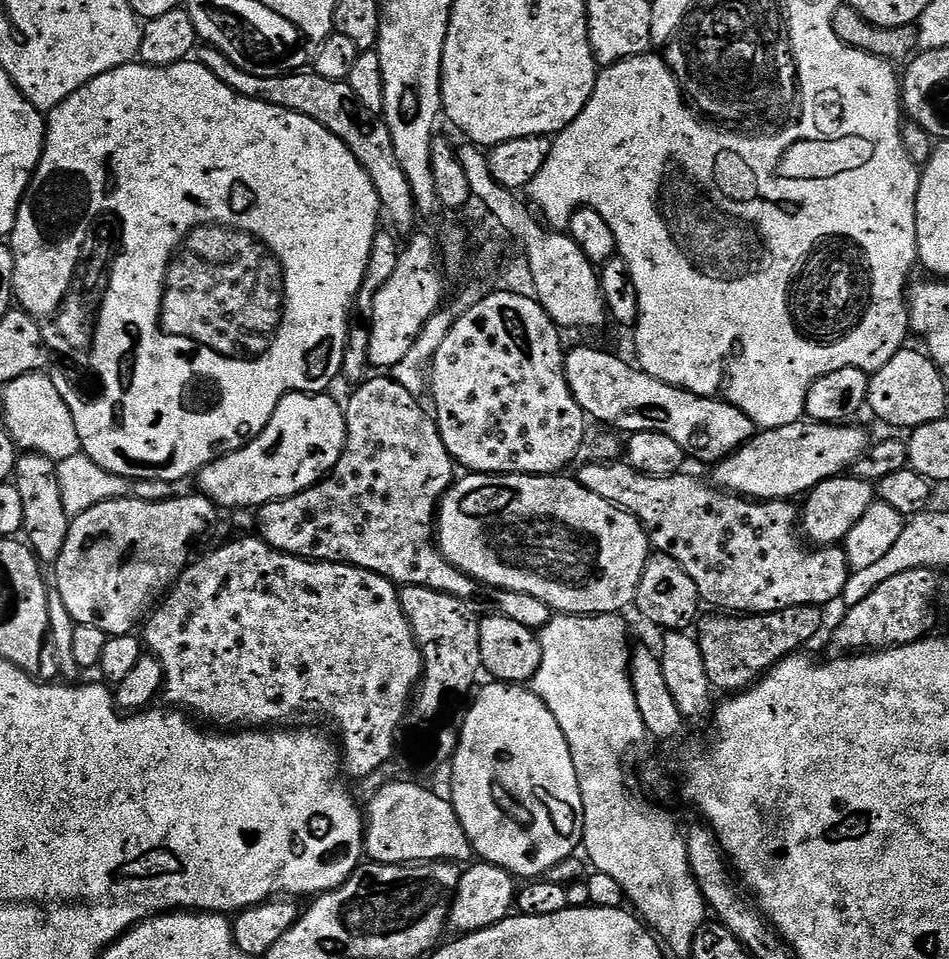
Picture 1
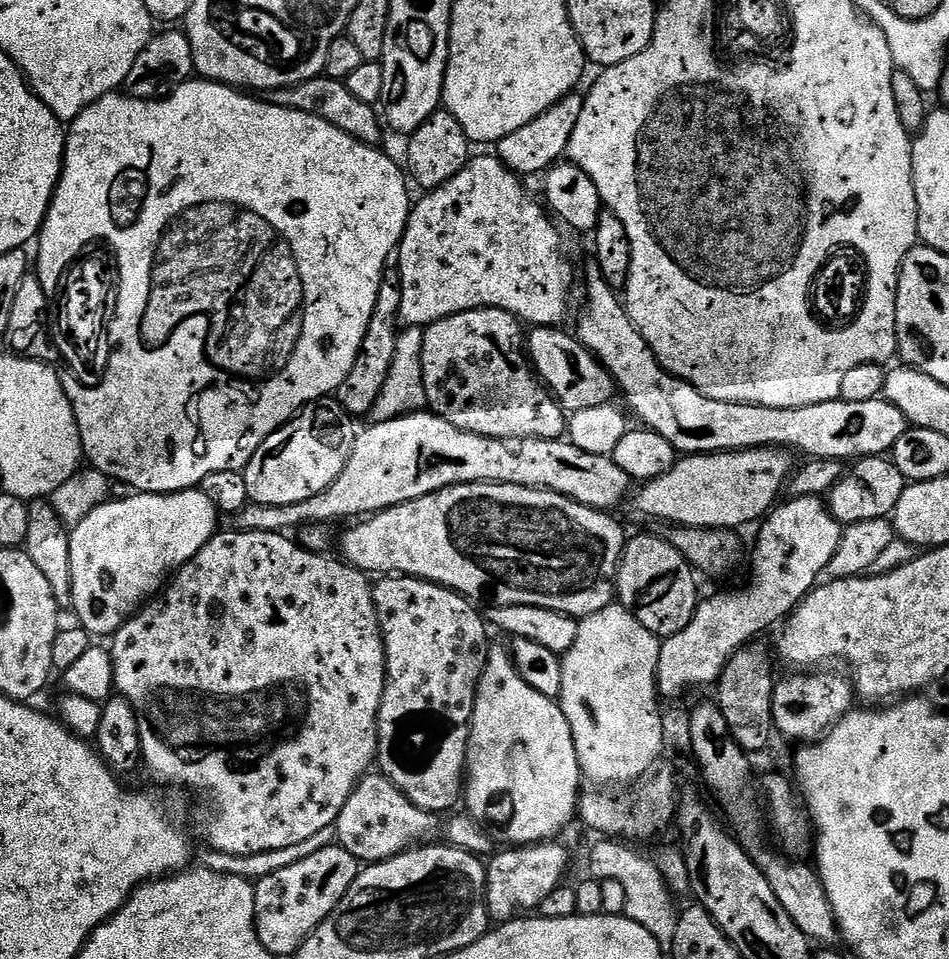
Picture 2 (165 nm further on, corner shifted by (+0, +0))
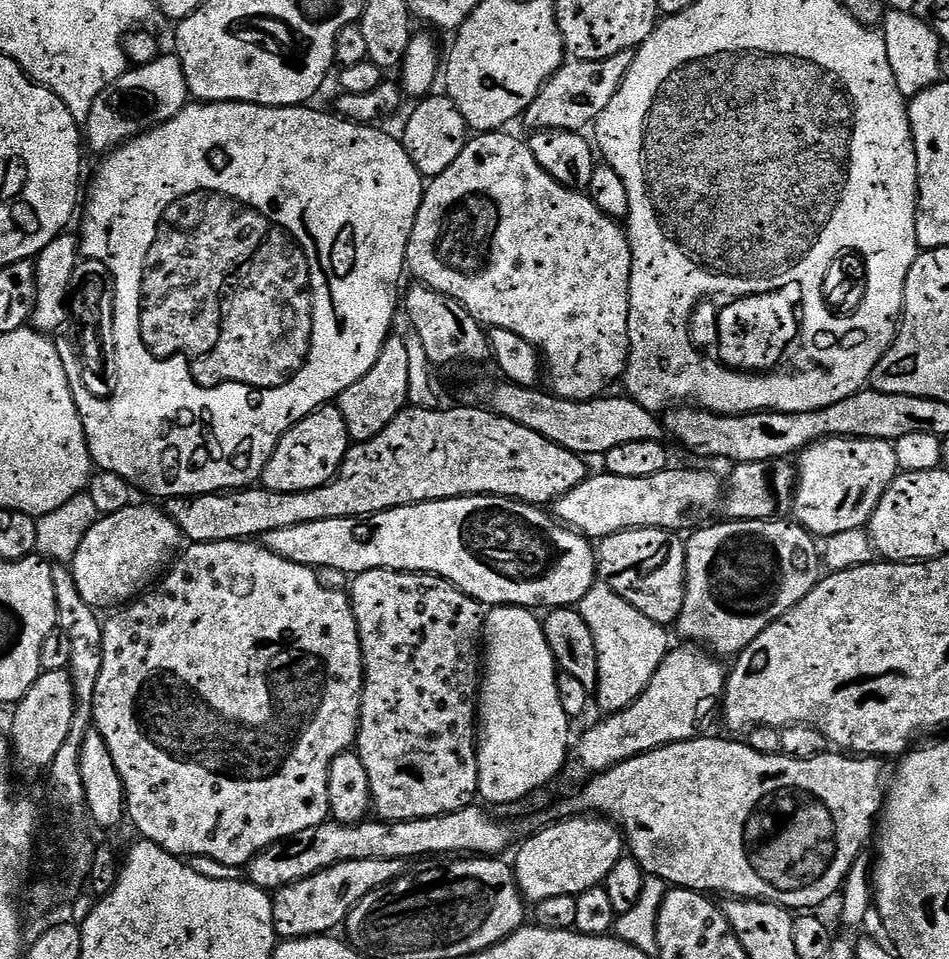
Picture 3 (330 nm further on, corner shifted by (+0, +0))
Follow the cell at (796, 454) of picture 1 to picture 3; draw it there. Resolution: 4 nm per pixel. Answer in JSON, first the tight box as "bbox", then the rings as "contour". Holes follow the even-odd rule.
{"bbox":[554,466,722,542],"contour":[[[670,466],[658,474],[650,474],[650,478],[618,478],[614,474],[601,471],[600,476],[589,475],[574,490],[570,490],[565,496],[559,496],[554,501],[554,515],[565,528],[580,533],[592,542],[599,542],[608,536],[613,536],[626,530],[635,528],[667,528],[669,530],[681,530],[691,522],[695,516],[703,512],[717,511],[722,500],[722,480],[712,472],[699,472],[696,468],[676,468]]]}

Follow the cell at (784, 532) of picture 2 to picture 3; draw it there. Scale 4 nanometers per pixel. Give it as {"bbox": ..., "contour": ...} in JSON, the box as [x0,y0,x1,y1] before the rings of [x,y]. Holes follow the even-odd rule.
{"bbox":[580,646,726,774],"contour":[[[684,646],[688,648],[673,647],[666,654],[662,666],[650,678],[650,686],[646,686],[644,693],[628,708],[621,712],[613,712],[605,715],[584,737],[580,740],[580,764],[588,771],[588,774],[605,772],[607,768],[613,768],[616,764],[626,762],[643,752],[649,752],[655,748],[661,748],[664,744],[673,744],[683,740],[695,740],[700,728],[712,716],[712,711],[717,711],[721,703],[724,686],[726,683],[726,668],[715,655],[709,654],[700,646]]]}

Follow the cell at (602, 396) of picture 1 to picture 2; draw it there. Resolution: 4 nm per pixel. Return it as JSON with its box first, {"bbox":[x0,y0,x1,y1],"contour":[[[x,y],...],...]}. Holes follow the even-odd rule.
{"bbox":[526,326,618,414],"contour":[[[536,326],[527,333],[526,351],[541,384],[556,397],[568,414],[609,403],[612,395],[615,397],[618,392],[612,375],[571,331],[564,330],[560,326]]]}

